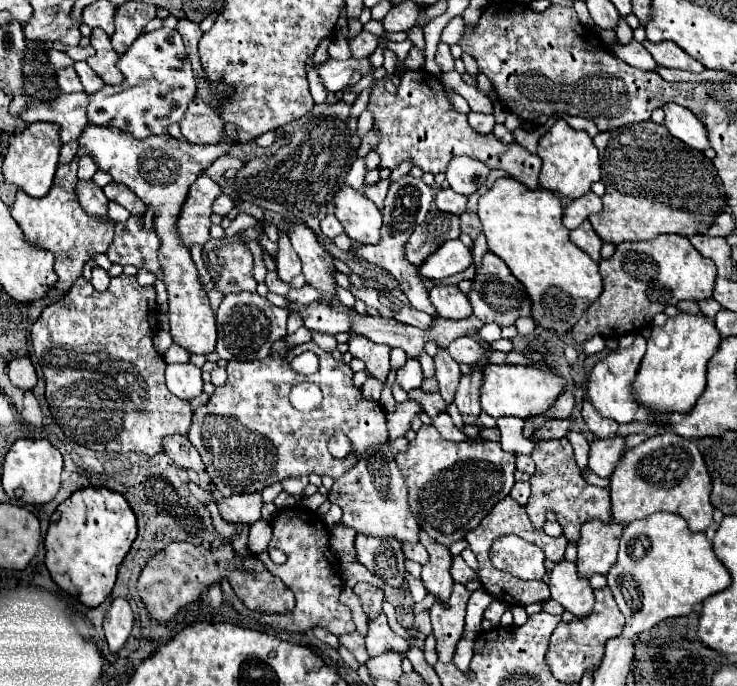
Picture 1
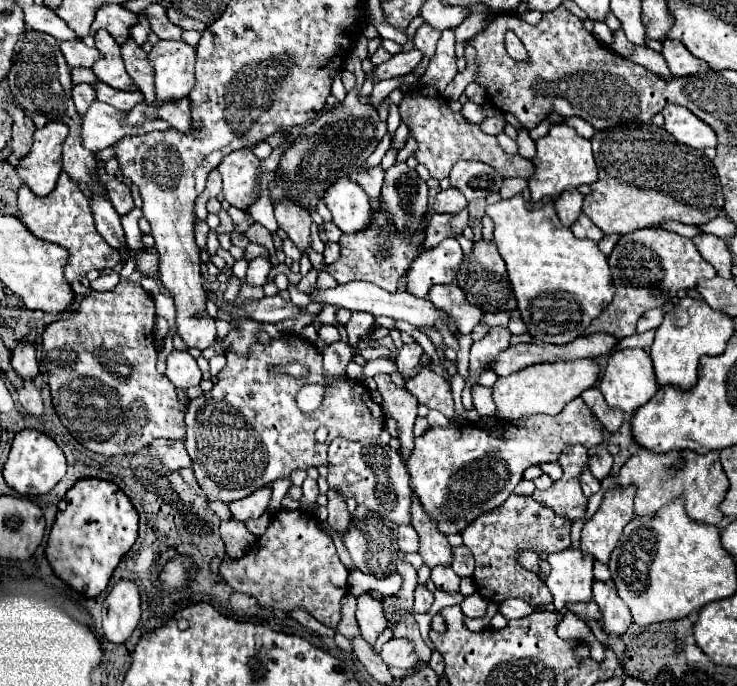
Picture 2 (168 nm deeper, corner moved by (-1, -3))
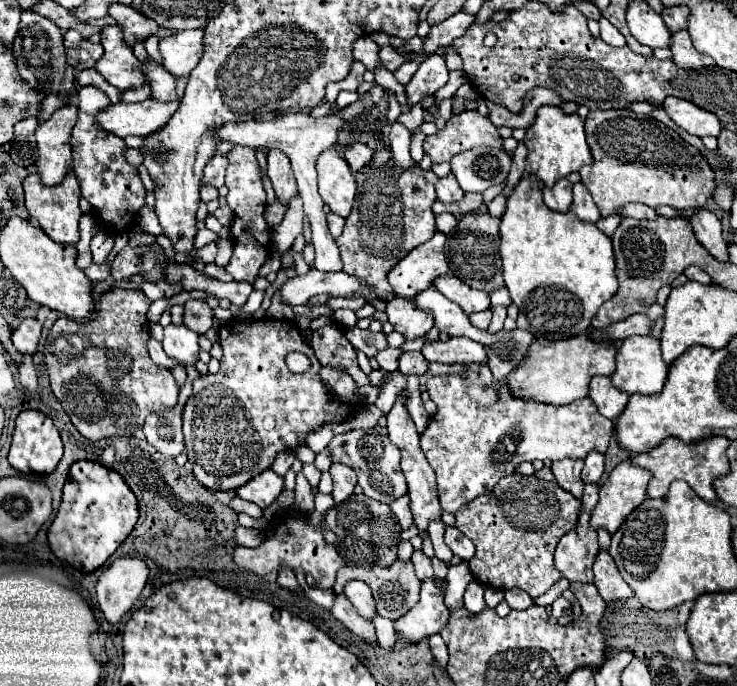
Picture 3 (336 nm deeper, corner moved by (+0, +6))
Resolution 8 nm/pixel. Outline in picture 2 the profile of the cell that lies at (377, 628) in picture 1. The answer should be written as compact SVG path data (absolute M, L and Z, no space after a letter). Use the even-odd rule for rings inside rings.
M360 595L358 597L358 609L356 609L356 619L362 631L362 637L368 641L368 645L374 645L376 639L382 635L386 629L386 619L382 613L382 603L368 597Z

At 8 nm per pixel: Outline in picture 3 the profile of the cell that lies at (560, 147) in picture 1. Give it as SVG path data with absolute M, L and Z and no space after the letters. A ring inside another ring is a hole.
M541 106L537 110L537 118L533 126L527 130L527 136L523 142L529 150L525 170L531 176L539 178L543 186L553 186L559 178L565 178L571 172L577 172L581 166L589 166L593 162L591 150L585 140L583 120L579 118L577 112L567 114L563 112L563 108L557 108L557 106Z

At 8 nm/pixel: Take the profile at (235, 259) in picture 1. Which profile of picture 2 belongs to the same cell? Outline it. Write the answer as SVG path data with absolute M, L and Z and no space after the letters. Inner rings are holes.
M256 257L250 261L248 265L248 273L244 277L244 283L250 285L250 287L262 287L266 277L268 277L268 271L270 271L270 261L268 257Z

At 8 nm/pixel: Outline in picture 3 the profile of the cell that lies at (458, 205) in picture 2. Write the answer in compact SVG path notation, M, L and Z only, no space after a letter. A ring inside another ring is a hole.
M453 174L439 178L435 182L435 192L437 192L437 200L441 200L441 202L459 202L463 198L463 190L455 182Z

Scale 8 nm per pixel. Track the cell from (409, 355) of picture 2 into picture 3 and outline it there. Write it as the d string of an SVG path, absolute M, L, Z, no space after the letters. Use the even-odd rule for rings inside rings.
M391 298L387 302L387 316L389 322L395 326L397 332L401 332L407 340L425 336L433 328L433 318L425 310L419 310L415 302L403 300L403 298Z

